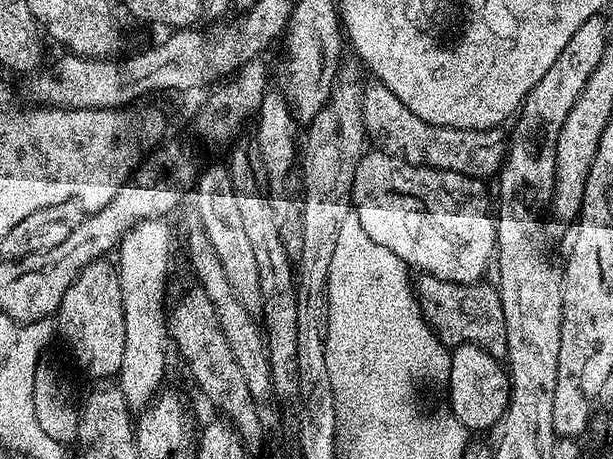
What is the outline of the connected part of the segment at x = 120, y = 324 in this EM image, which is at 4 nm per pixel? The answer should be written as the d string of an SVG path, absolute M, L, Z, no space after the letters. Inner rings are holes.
M99 258L88 264L75 277L73 284L62 297L55 314L55 331L65 338L67 346L73 350L73 359L97 381L109 381L118 374L123 365L123 341L125 322L123 321L123 301L118 268L109 264L108 258Z

